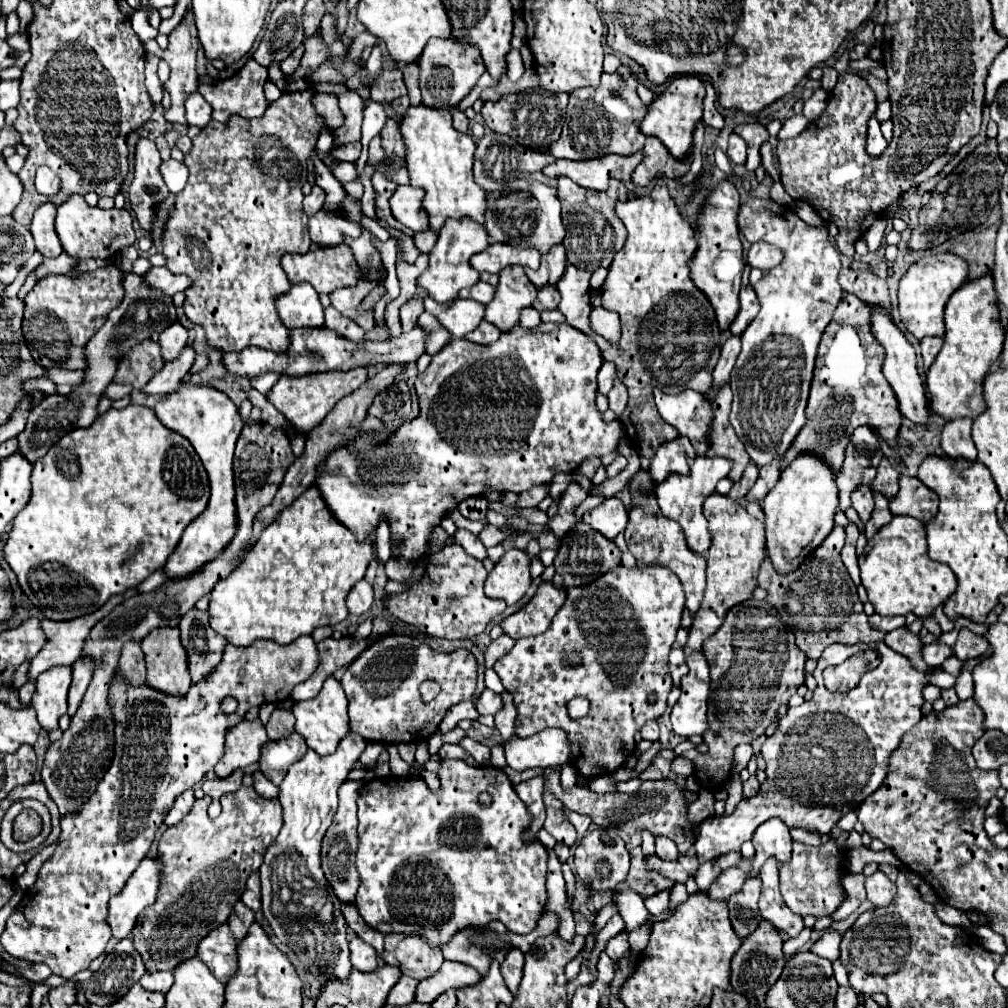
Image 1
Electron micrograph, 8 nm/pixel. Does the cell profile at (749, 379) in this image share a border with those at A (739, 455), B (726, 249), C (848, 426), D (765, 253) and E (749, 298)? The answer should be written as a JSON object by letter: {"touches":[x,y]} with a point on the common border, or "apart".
{"A":{"touches":[733,427]},"B":{"touches":[736,218]},"C":{"touches":[812,377]},"D":{"touches":[778,247]},"E":{"touches":[758,310]}}

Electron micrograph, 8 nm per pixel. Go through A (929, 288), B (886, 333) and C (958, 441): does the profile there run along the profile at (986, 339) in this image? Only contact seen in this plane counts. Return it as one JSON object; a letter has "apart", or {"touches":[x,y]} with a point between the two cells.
{"A":{"touches":[946,304]},"B":{"touches":[927,397]},"C":{"touches":[959,418]}}

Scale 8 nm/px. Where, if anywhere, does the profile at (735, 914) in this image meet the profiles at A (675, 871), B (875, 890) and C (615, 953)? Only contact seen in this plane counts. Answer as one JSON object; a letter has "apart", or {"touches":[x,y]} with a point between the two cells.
{"A":"apart","B":"apart","C":"apart"}

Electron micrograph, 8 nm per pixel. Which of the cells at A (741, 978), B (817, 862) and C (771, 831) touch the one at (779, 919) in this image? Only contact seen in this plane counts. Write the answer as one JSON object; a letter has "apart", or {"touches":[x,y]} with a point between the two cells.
{"A":{"touches":[770,923]},"B":{"touches":[782,896]},"C":{"touches":[764,863]}}

